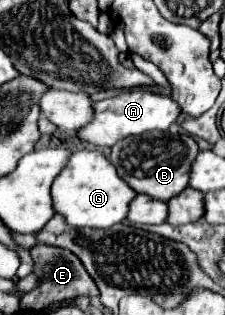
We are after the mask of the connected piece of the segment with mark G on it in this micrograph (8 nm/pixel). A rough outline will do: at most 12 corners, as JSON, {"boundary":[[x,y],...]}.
{"boundary":[[100,151],[72,153],[56,211],[75,229],[126,219],[136,191]]}

